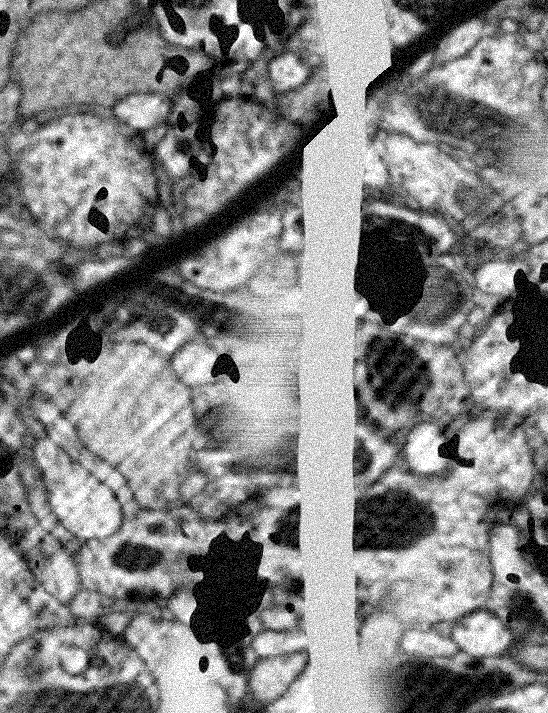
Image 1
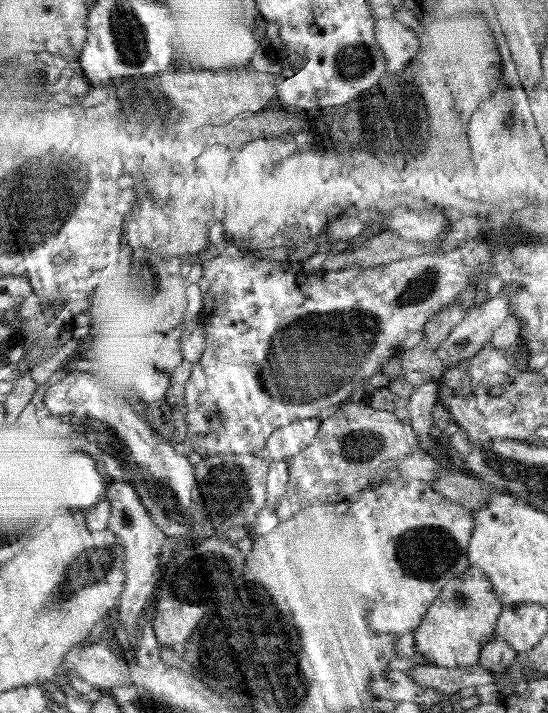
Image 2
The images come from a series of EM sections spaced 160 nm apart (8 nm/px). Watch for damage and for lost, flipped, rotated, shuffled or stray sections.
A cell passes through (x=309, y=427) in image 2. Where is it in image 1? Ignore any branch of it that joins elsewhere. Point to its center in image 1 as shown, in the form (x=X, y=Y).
(x=197, y=363)

